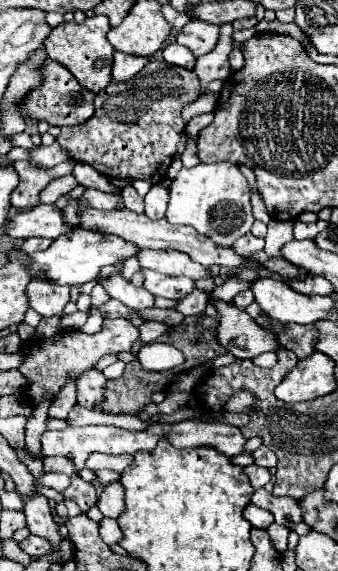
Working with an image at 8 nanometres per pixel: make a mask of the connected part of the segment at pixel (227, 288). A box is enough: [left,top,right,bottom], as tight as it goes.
[212,280,250,302]

